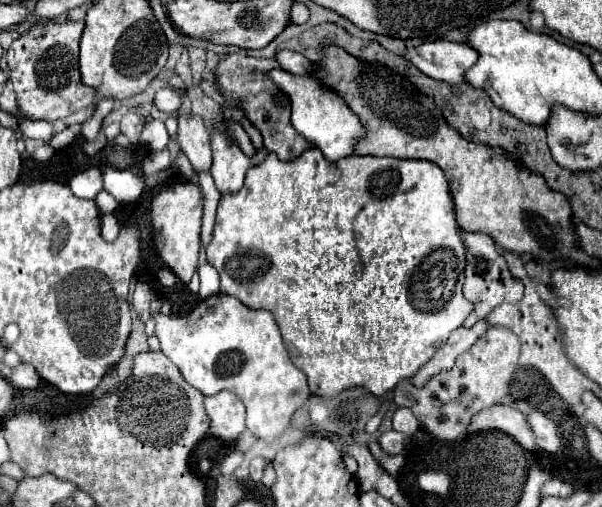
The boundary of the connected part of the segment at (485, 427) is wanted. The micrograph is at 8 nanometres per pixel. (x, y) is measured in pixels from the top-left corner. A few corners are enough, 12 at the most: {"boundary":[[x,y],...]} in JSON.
{"boundary":[[493,405],[473,417],[467,433],[499,429],[529,451],[537,449],[515,405]]}

